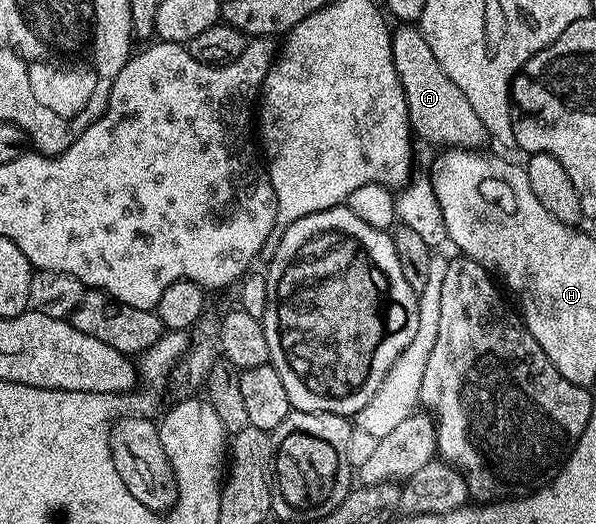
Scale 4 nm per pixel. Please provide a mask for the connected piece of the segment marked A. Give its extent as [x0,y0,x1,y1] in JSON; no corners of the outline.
[391,26,491,150]

